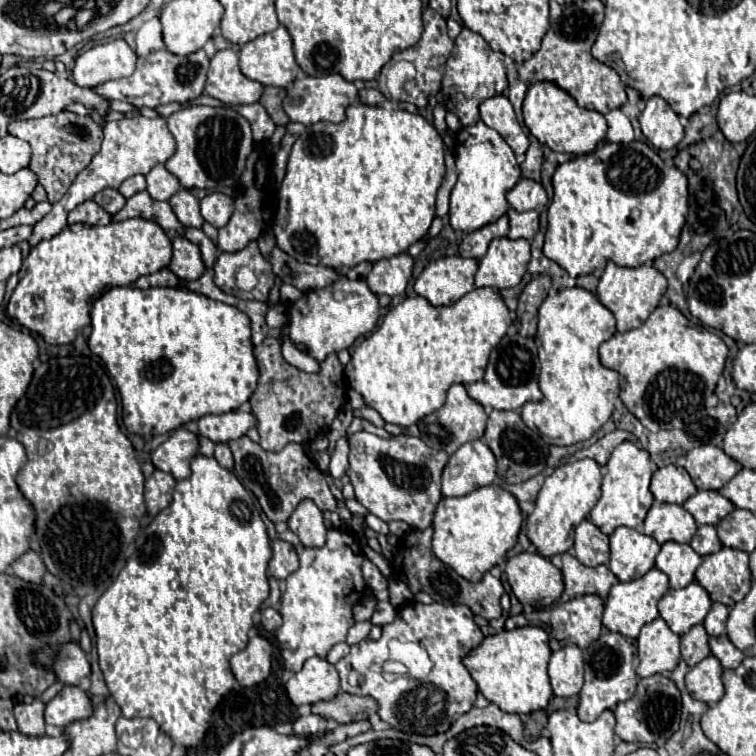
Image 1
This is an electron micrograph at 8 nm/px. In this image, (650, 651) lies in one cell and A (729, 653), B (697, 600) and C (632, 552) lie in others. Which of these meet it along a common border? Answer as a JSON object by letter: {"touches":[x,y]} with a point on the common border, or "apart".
{"A":"apart","B":{"touches":[669,626]},"C":"apart"}

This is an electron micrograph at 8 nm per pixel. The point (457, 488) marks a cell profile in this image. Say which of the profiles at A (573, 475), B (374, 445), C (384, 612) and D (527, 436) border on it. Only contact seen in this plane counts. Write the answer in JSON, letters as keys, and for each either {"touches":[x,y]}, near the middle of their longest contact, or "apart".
{"A":"apart","B":{"touches":[441,476]},"C":"apart","D":{"touches":[493,455]}}

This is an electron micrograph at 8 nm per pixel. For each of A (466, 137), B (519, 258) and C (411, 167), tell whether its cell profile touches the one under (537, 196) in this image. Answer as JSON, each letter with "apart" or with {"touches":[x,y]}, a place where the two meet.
{"A":{"touches":[508,191]},"B":"apart","C":"apart"}

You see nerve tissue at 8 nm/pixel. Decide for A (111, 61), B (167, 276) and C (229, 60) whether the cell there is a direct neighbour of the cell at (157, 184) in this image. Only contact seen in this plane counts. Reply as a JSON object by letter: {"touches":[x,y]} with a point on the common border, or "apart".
{"A":"apart","B":"apart","C":"apart"}

